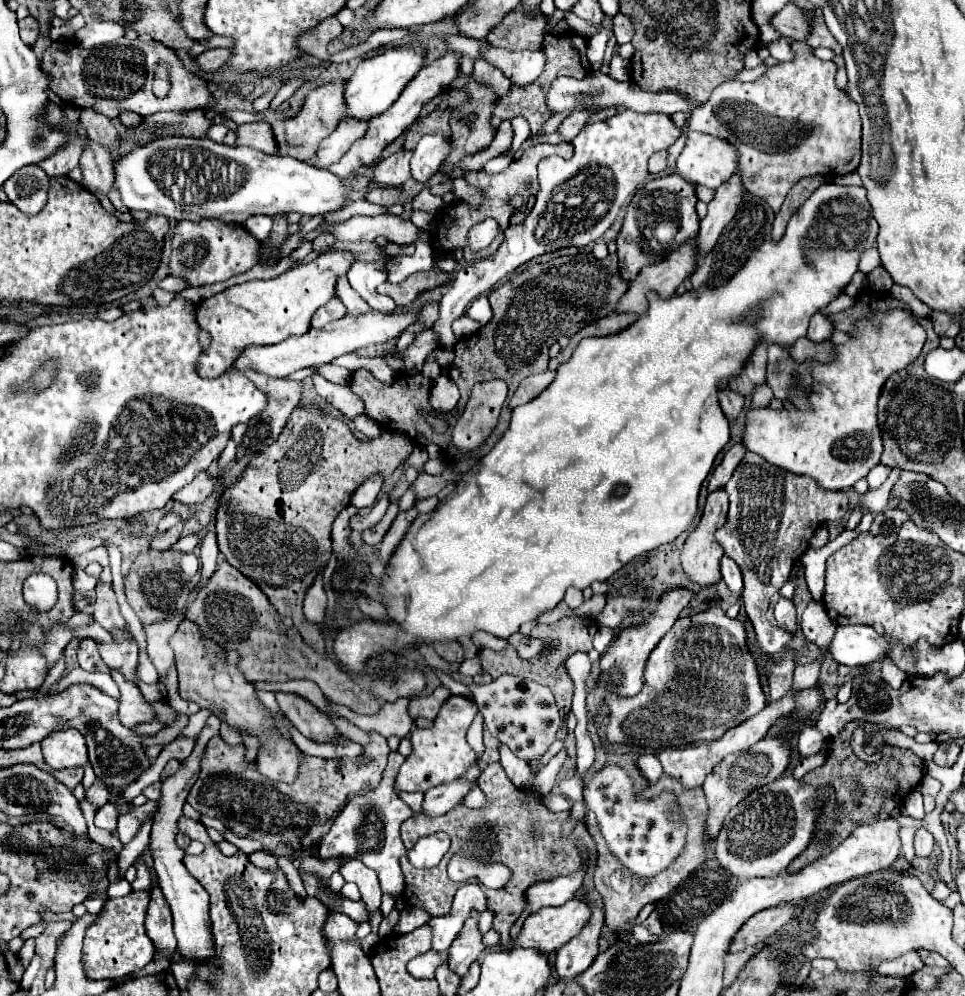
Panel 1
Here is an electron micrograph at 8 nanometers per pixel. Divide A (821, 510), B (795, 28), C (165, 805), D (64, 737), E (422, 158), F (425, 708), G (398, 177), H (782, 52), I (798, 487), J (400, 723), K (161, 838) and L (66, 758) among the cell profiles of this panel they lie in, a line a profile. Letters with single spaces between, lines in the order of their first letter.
A I
B
C K
D L
E
F
G
H
J

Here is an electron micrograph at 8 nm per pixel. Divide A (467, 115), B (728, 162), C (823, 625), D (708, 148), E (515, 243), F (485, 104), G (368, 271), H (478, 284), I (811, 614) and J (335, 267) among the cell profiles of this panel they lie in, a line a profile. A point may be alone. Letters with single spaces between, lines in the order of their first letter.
A F
B D
C I
E H
G
J

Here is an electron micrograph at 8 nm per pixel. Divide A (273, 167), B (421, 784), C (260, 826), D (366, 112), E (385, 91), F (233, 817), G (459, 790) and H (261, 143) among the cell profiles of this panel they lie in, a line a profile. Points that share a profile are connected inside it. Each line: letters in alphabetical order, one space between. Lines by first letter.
A
B
C F
D E
G
H

